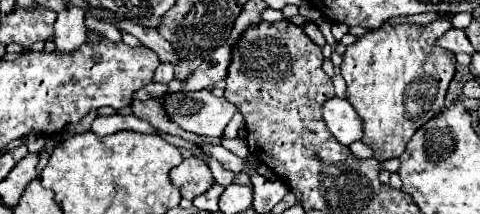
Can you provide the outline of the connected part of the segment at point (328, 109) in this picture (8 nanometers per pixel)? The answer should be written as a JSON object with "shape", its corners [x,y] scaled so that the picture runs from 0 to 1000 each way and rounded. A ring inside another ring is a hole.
{"shape":[[[708,458],[683,467],[675,486],[671,551],[708,673],[729,682],[733,664],[754,654],[754,561],[725,467]]]}

